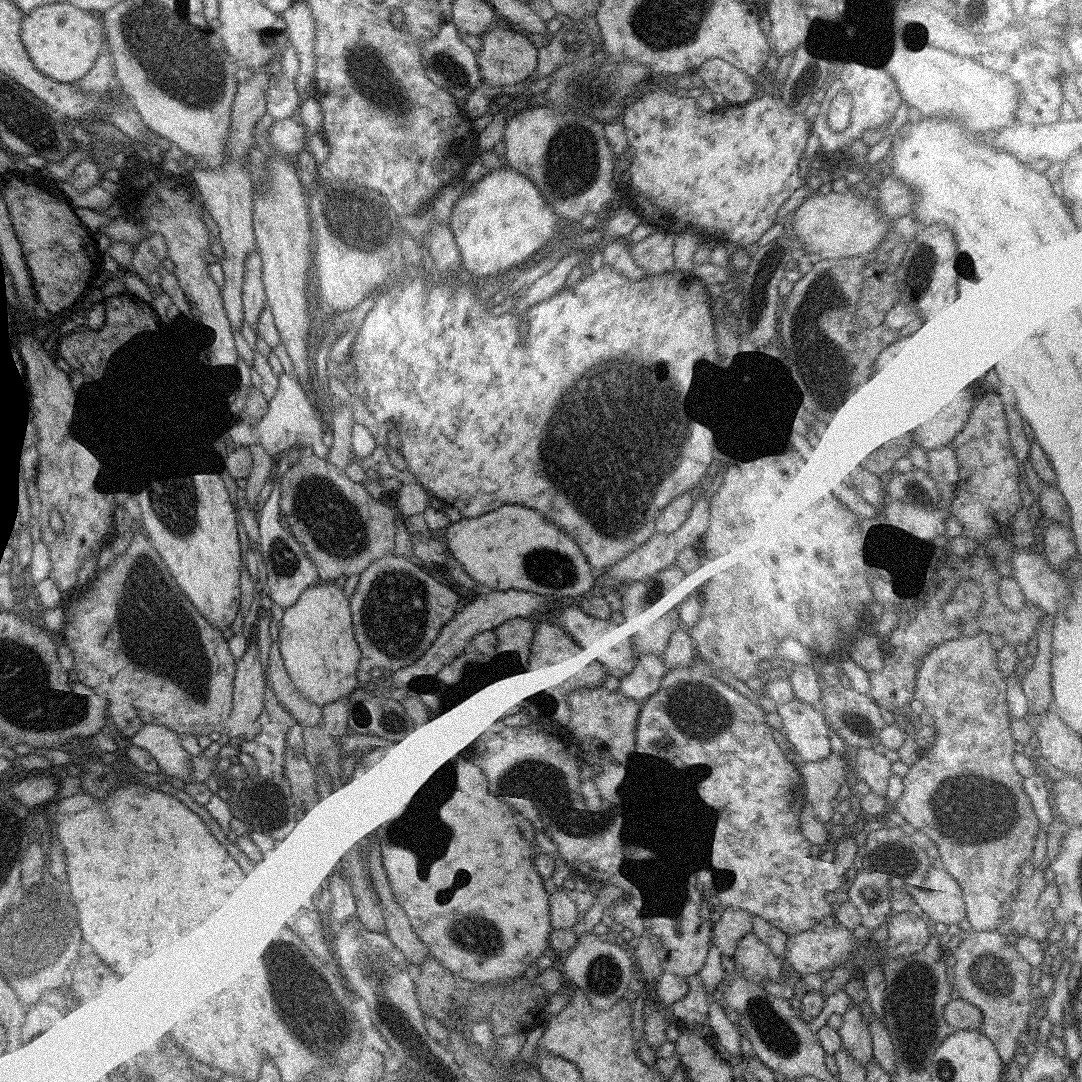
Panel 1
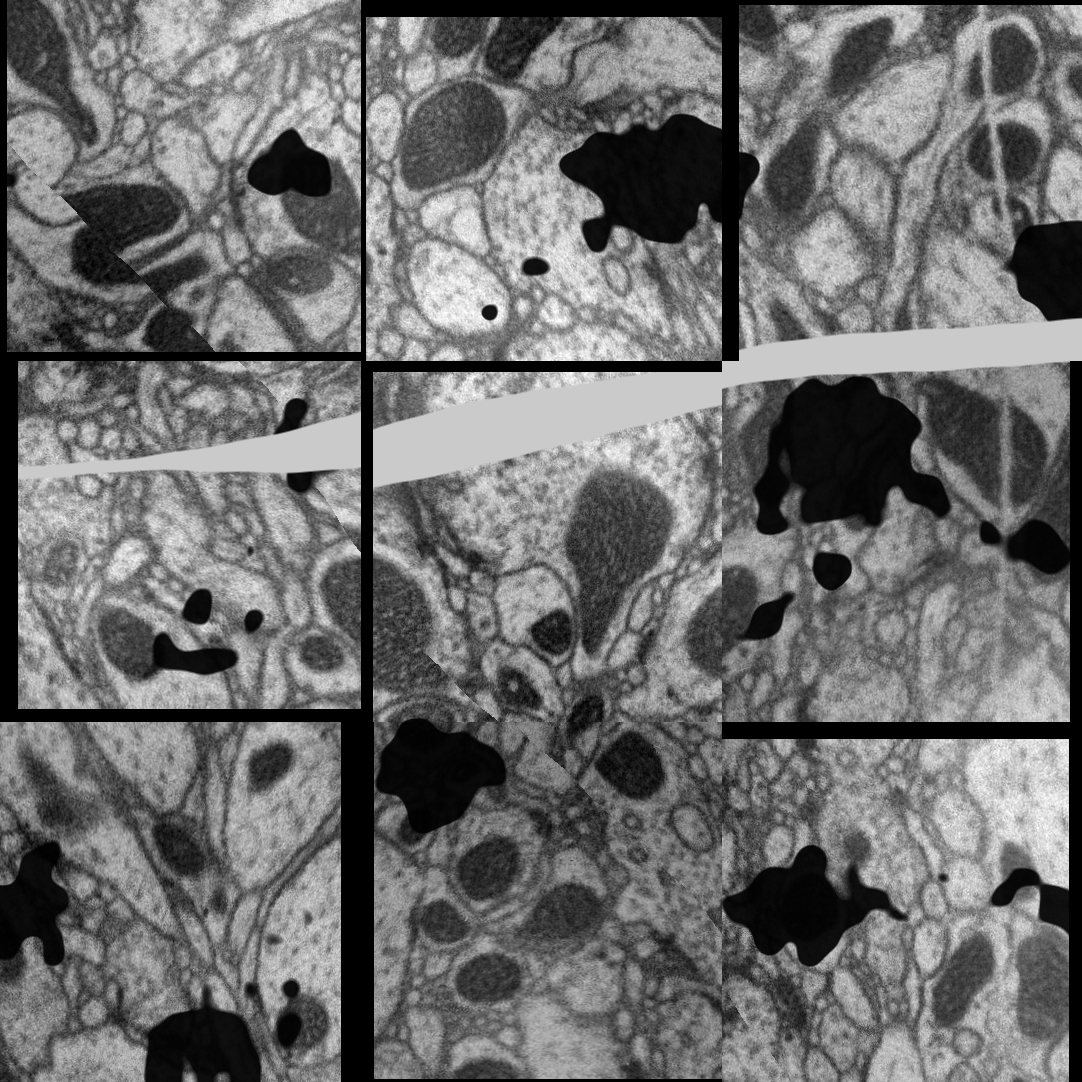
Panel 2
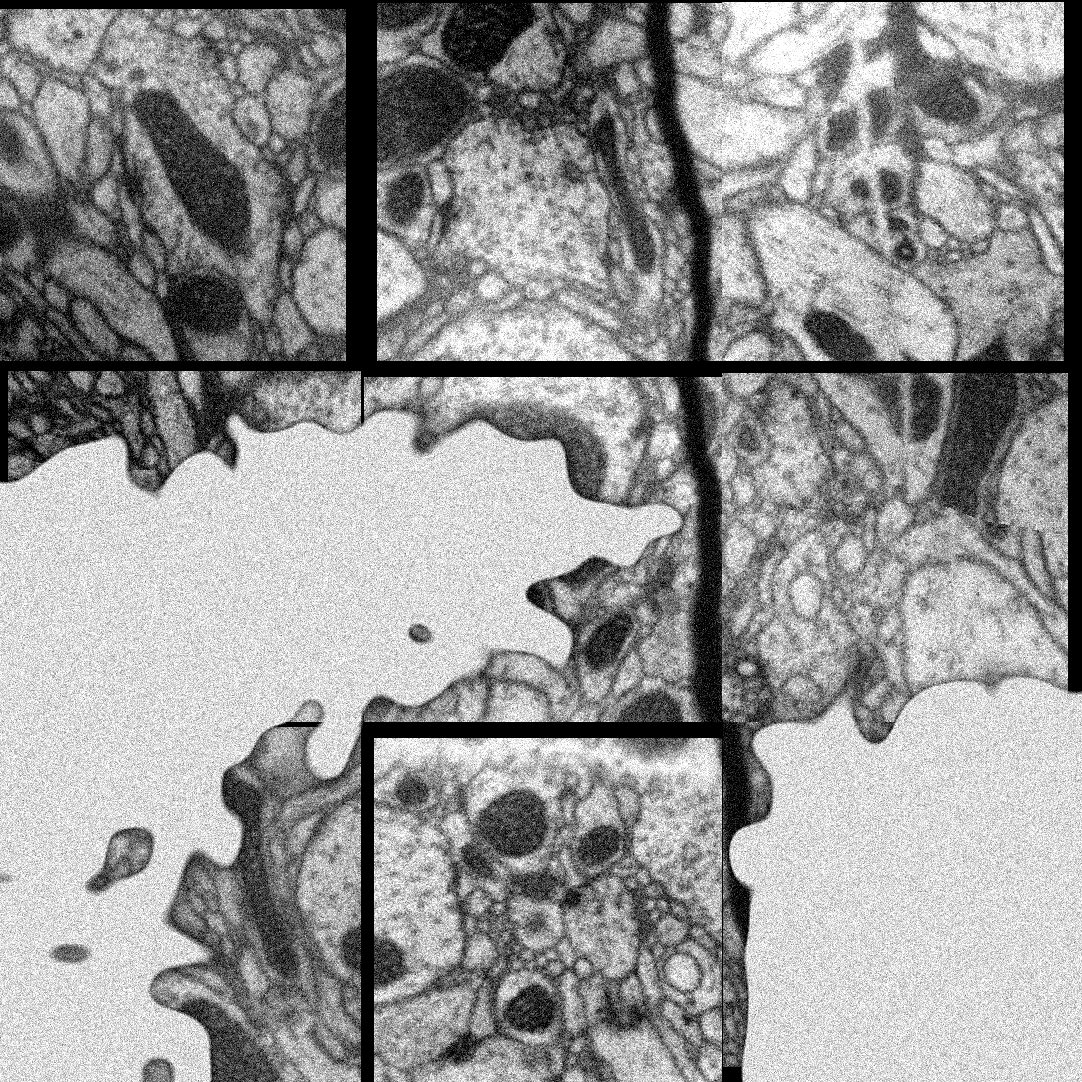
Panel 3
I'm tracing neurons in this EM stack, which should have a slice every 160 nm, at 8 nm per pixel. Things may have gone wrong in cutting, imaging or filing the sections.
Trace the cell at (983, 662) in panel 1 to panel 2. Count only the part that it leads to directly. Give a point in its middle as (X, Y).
(862, 833)

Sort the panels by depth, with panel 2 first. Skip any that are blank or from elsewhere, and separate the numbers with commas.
2, 3, 1

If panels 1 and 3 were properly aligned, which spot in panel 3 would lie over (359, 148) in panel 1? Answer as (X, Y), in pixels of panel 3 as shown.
(183, 227)

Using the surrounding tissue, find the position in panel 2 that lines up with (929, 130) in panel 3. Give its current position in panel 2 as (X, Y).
(1041, 91)

